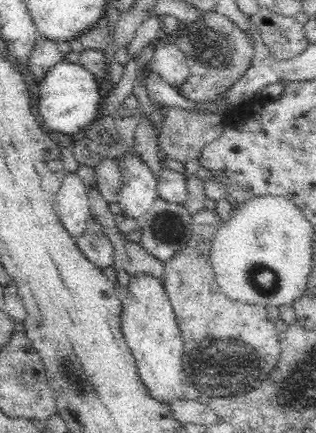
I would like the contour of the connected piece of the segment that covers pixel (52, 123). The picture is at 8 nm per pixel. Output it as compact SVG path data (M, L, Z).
M60 60L55 63L39 81L38 107L45 130L55 131L58 134L73 134L78 136L80 131L91 124L98 115L100 107L100 82L94 74L79 63Z

